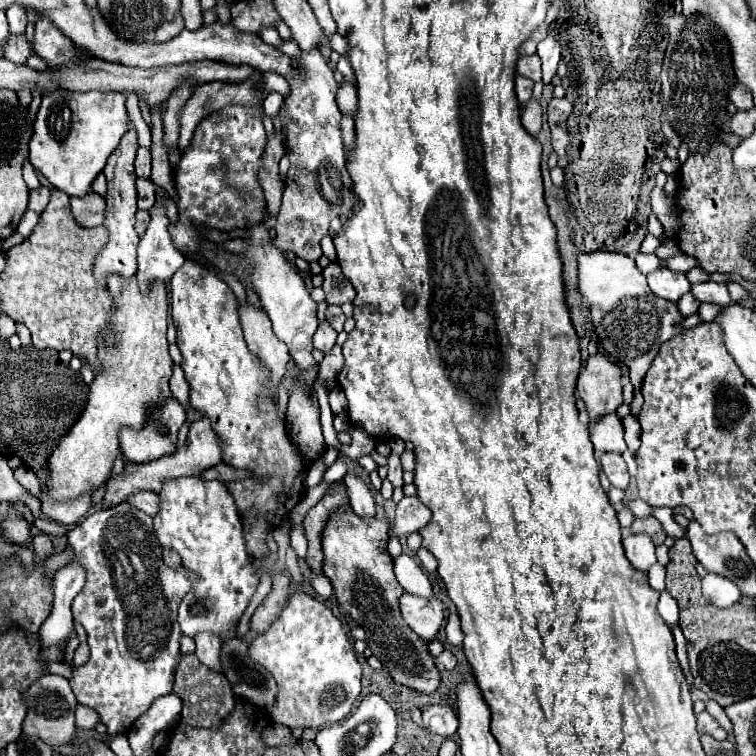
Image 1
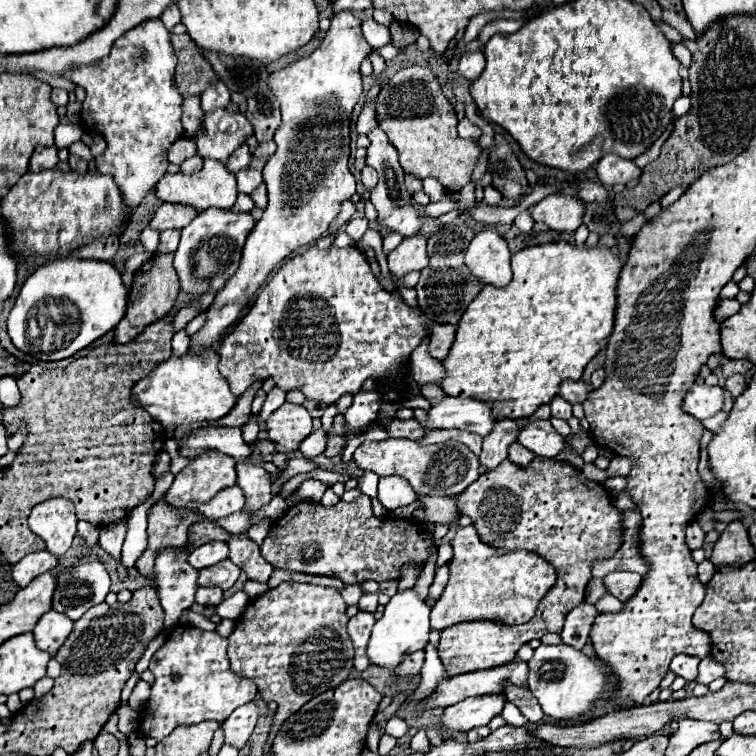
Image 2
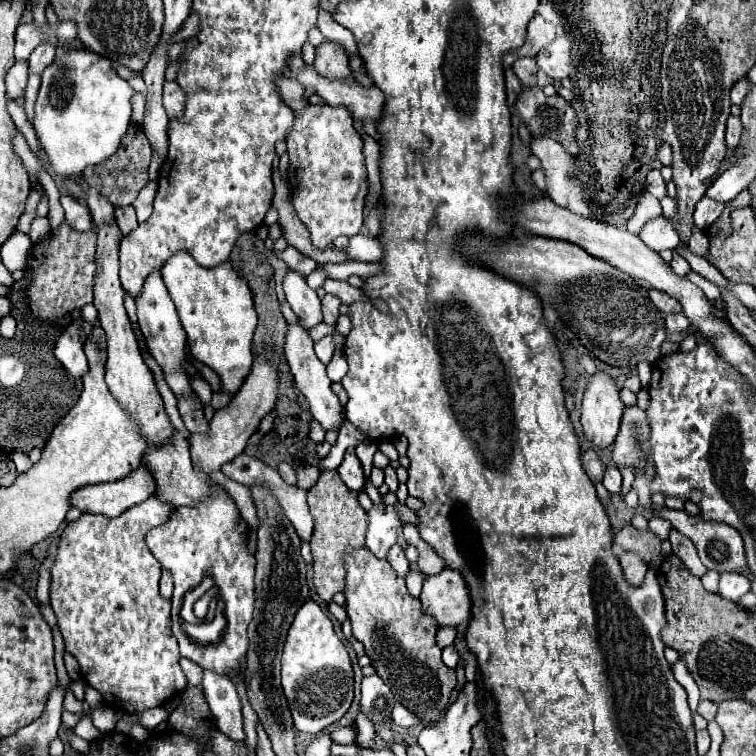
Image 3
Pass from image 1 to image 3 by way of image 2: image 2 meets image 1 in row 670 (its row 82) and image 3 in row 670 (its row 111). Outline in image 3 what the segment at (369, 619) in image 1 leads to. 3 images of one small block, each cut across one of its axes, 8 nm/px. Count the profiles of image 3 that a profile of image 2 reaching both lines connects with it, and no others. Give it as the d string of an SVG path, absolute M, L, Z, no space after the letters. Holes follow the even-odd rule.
M356 548L356 552L346 554L346 612L352 622L352 632L366 648L366 656L372 660L376 674L390 686L396 700L400 700L408 710L420 716L422 724L438 724L448 706L450 694L456 688L456 672L446 668L440 658L440 648L434 642L438 626L434 620L422 614L420 600L406 592L406 582L394 572L386 560L378 560L368 548Z

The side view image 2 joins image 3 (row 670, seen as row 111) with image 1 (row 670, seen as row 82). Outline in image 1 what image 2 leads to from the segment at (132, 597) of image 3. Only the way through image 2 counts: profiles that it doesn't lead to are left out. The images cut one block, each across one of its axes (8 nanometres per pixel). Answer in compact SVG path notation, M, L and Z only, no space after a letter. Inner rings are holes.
M128 502L96 510L76 524L66 538L72 548L72 560L86 570L86 584L72 602L72 614L74 620L84 626L90 646L88 662L74 668L70 684L76 700L98 712L100 722L108 728L108 734L122 734L130 730L136 718L142 716L158 696L172 692L174 672L180 662L182 636L176 612L182 596L190 590L194 580L190 580L190 572L186 572L186 568L172 570L162 562L162 548L158 548L158 540L154 540L152 518L138 508L132 508Z

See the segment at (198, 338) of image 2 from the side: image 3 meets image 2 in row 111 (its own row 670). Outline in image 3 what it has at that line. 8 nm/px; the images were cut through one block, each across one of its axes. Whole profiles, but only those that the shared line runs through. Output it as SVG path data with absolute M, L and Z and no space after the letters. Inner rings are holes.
M306 600L296 612L282 652L282 688L300 732L318 734L338 722L354 698L354 672L344 642L334 634L330 618L314 600Z

